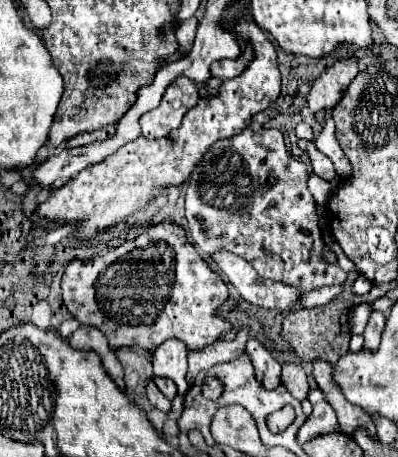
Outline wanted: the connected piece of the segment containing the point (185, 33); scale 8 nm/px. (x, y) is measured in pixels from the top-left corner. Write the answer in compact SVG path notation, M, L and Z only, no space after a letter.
M192 16L188 20L180 23L176 29L176 38L180 44L180 50L176 54L172 55L166 62L163 63L163 66L170 64L170 62L175 62L182 58L183 53L189 52L192 48L195 34L198 26L198 20L195 16Z

